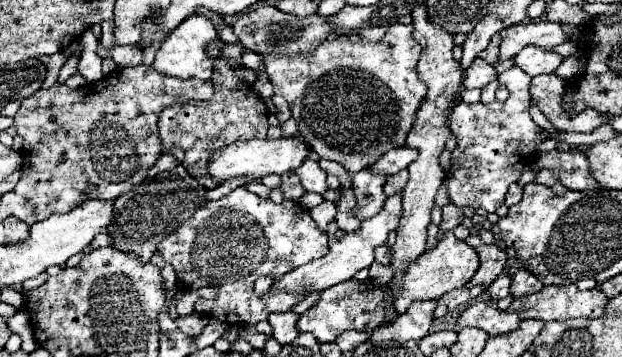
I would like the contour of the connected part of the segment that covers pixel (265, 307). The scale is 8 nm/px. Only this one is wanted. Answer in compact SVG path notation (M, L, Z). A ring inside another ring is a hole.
M237 187L217 201L205 203L191 219L157 245L157 253L175 269L177 279L187 289L219 289L215 299L197 299L195 311L227 325L255 325L265 321L269 313L291 311L303 295L269 291L267 295L257 297L253 291L255 279L261 275L273 275L275 281L279 281L283 273L323 257L327 249L327 233L319 231L307 209L289 199L277 205L271 199L261 199L245 187Z

